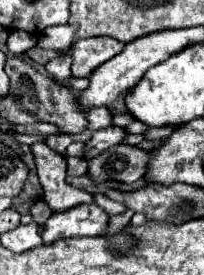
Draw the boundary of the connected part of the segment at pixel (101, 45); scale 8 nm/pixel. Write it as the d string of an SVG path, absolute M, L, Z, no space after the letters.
M90 37L72 43L72 77L88 77L96 67L124 49L124 43L112 37Z

